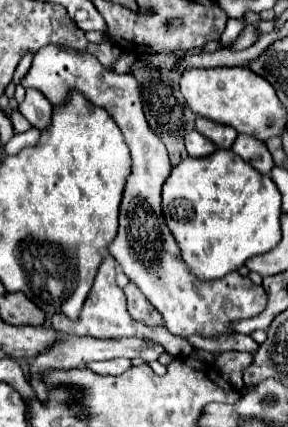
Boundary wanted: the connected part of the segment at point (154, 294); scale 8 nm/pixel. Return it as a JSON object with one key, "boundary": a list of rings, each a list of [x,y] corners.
{"boundary":[[[47,45],[35,53],[33,65],[21,79],[21,85],[39,89],[53,105],[63,103],[71,89],[79,89],[91,103],[107,109],[119,125],[125,143],[131,149],[133,169],[121,201],[119,233],[109,245],[109,253],[117,259],[123,273],[143,291],[147,301],[163,315],[163,325],[173,335],[227,335],[231,321],[255,317],[267,307],[265,289],[253,285],[249,277],[241,277],[235,271],[221,279],[195,281],[195,277],[187,273],[183,261],[179,261],[179,251],[175,249],[175,241],[161,213],[161,187],[169,177],[171,163],[165,145],[147,125],[141,107],[139,85],[131,73],[119,75],[99,65],[99,61],[95,61],[95,57],[89,53],[79,53],[61,45]]]}

